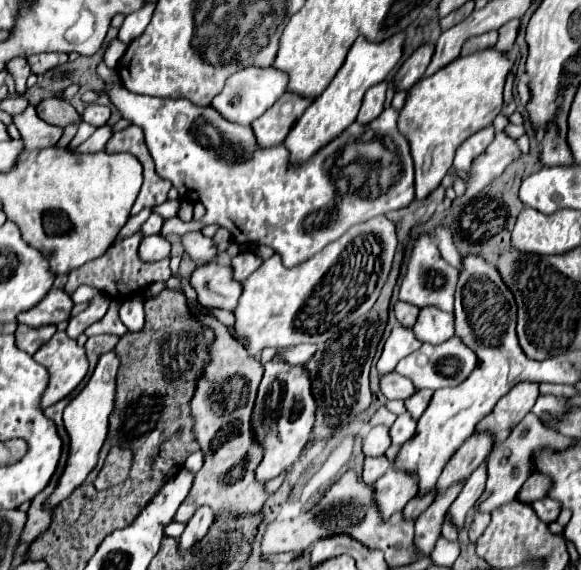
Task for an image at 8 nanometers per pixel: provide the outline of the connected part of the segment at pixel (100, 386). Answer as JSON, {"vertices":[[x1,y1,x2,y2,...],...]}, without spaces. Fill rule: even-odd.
{"vertices":[[115,350,105,352,99,362,97,368,93,372,93,376,89,378,87,386,67,404,65,412,63,412,63,422,65,428,69,432,71,438,71,450,69,450,69,460,67,460,67,468,59,480,57,490,51,494,51,498,47,500,47,504,51,508,55,508,59,502,63,502,85,478,87,474,97,466,99,460,99,450,107,438,107,428,109,428,109,416,113,412,113,404,115,404,115,378,117,378,117,370,119,370,119,358,115,354]]}

